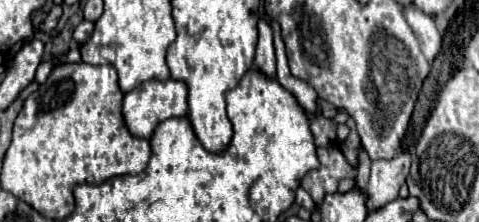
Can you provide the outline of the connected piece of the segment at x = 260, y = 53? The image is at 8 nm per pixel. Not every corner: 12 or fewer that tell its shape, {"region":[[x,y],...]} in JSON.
{"region":[[261,18],[255,66],[275,78],[273,28]]}

